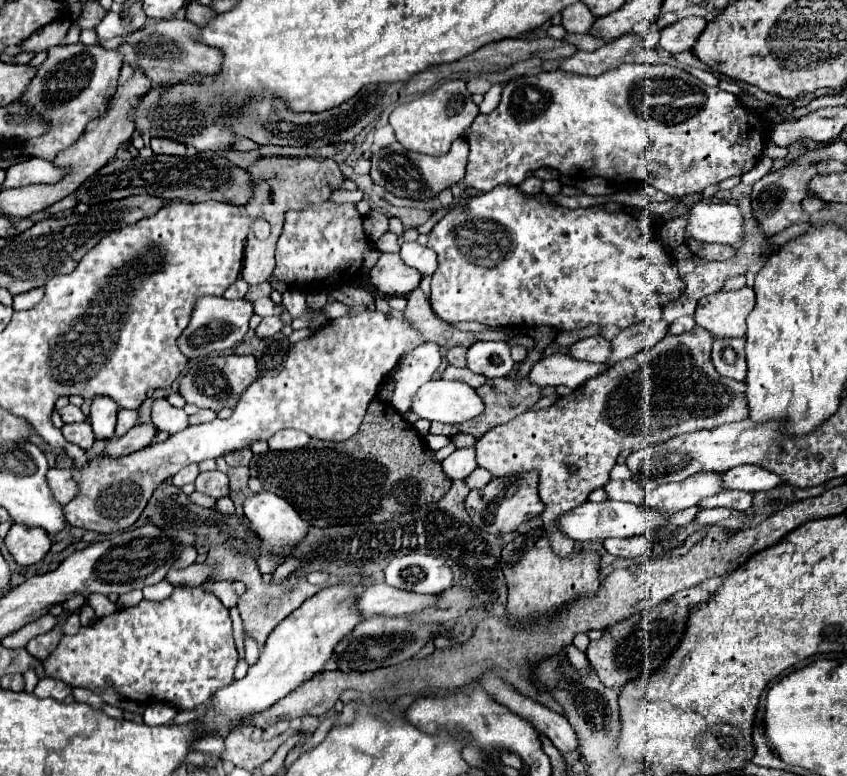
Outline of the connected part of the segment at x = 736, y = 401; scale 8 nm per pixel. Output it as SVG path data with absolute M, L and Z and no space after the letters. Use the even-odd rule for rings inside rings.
M695 326L691 332L683 332L679 336L667 334L655 346L647 348L643 354L617 362L611 370L603 372L585 382L585 388L573 390L569 396L561 396L553 406L541 410L525 410L523 414L515 416L507 424L491 428L483 438L477 440L477 464L491 472L493 478L505 474L519 474L527 470L539 470L539 496L545 504L541 520L547 530L555 532L551 536L551 546L559 556L569 556L573 552L573 540L563 536L557 528L559 516L585 504L589 494L597 488L603 488L609 482L611 468L615 466L617 456L623 450L635 452L647 446L663 444L667 438L695 432L703 428L717 428L723 422L737 422L747 418L747 396L745 384L737 380L723 378L715 372L711 364L711 342L713 336L705 330ZM569 466L575 466L575 472L569 472Z

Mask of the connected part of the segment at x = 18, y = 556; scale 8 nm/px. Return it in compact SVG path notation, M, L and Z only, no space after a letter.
M13 524L5 536L5 546L21 566L29 566L39 562L49 552L51 538L47 532L43 532L43 528Z

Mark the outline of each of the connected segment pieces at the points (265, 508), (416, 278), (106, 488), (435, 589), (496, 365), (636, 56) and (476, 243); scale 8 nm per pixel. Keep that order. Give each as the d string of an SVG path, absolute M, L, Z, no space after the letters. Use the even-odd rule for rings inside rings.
M257 492L257 494L251 494L245 502L243 502L243 512L245 516L249 518L251 522L251 528L257 532L257 536L263 540L263 544L267 546L267 552L261 552L257 564L259 564L259 570L265 574L265 572L275 572L275 568L281 564L283 556L287 556L289 548L293 544L297 544L305 534L307 534L307 528L309 524L295 512L295 508L283 500L281 496L273 494L273 492ZM269 552L277 554L277 556L269 556Z
M381 254L377 264L369 272L369 280L383 294L403 296L419 286L421 276L419 272L403 264L399 254Z
M365 310L361 314L345 314L341 318L329 320L323 328L313 332L313 336L291 346L287 364L277 376L259 376L239 398L231 418L227 420L215 418L205 424L189 426L187 430L169 436L165 442L137 450L123 458L99 456L91 460L91 464L83 470L73 468L73 478L77 480L81 492L75 496L75 500L65 504L65 518L67 522L71 522L71 526L93 530L99 534L113 534L127 530L141 516L153 490L163 480L179 472L183 466L191 462L203 462L207 458L221 458L227 452L235 452L245 446L249 448L255 442L267 442L275 432L285 428L303 430L317 440L329 440L329 442L349 440L359 430L365 410L369 402L375 398L377 386L391 374L391 368L395 368L395 364L399 364L399 360L407 356L407 352L415 350L419 344L423 342L421 332L417 328L411 328L411 324L405 318L395 318L379 310Z
M413 552L391 560L385 568L385 582L407 592L441 594L453 586L453 574L443 560Z
M477 342L467 352L467 368L485 378L505 378L515 362L505 342Z
M625 34L617 40L607 42L595 52L583 52L583 50L575 52L575 56L559 64L559 70L577 76L599 76L627 62L663 64L665 58L659 56L657 48L647 48L643 40L639 40L635 34Z
M497 186L491 192L477 194L467 206L459 206L455 210L451 210L441 222L435 224L435 228L429 232L427 246L437 252L439 266L433 274L429 300L431 300L433 312L441 320L445 320L449 324L481 322L487 326L541 326L543 324L543 326L553 326L557 330L575 330L575 328L585 328L589 324L599 324L599 326L615 324L619 328L629 328L629 326L633 326L645 318L647 308L663 306L681 294L683 282L681 282L681 276L677 274L675 258L663 250L659 240L653 240L649 234L639 232L639 222L633 220L629 214L605 212L601 206L569 210L563 206L555 206L543 198L549 198L549 196L547 194L527 196L517 186Z

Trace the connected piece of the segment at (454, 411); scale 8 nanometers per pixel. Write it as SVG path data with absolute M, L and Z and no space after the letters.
M429 380L411 400L411 412L429 422L461 424L479 416L483 408L483 400L471 386L449 380Z

